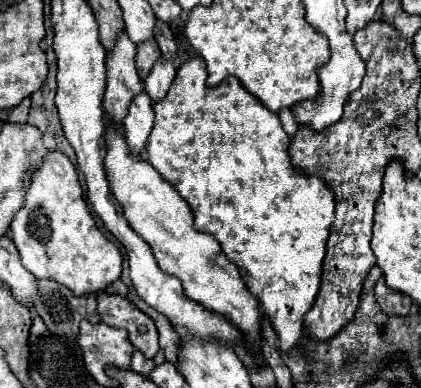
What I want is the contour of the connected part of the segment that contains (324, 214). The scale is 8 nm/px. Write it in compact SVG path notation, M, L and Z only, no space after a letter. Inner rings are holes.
M193 58L193 60L187 60L185 64L181 64L169 92L165 94L165 98L161 102L157 102L153 106L155 124L153 124L153 132L149 134L149 144L145 148L147 160L161 176L165 176L165 180L169 180L175 186L175 190L191 206L193 216L195 216L195 228L199 232L207 232L207 234L215 236L217 242L221 244L221 250L225 252L225 256L239 268L239 272L243 276L243 282L247 284L249 292L259 300L261 310L265 312L265 316L271 320L271 326L275 328L275 332L279 336L279 342L281 342L279 348L283 352L287 352L289 348L293 348L301 340L301 336L303 336L303 316L311 308L311 304L315 302L315 296L317 296L319 286L321 286L321 264L323 264L323 258L325 258L325 238L329 238L331 222L335 218L335 214L333 214L333 210L335 210L333 192L321 178L303 176L293 168L293 164L289 160L289 152L287 152L289 136L285 134L279 116L275 112L269 112L269 108L265 108L261 104L261 100L257 100L255 96L249 96L249 92L245 92L243 84L237 78L230 76L214 88L209 88L205 84L205 80L207 80L207 68L205 68L205 62L201 58Z

